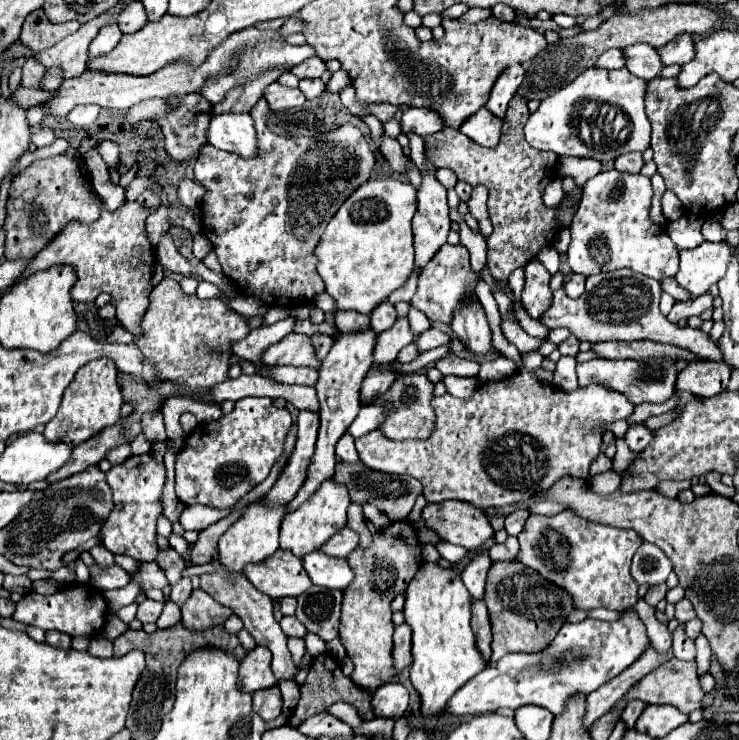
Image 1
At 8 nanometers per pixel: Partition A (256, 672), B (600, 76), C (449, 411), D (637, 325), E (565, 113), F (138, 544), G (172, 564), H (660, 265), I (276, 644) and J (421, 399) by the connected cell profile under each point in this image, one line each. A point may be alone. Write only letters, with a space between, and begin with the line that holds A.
A
B E
C
D
F
G
H
I
J

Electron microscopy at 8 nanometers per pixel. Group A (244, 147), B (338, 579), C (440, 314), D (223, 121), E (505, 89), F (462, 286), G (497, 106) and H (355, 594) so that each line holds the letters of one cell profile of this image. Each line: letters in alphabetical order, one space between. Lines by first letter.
A D
B
C F
E G
H

